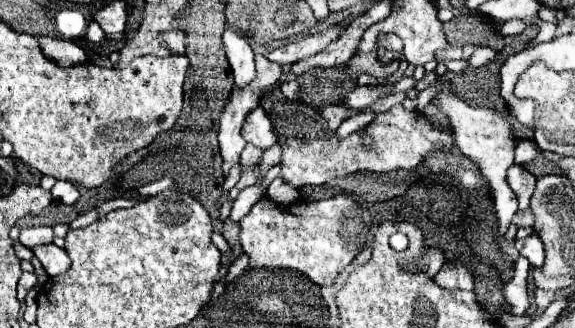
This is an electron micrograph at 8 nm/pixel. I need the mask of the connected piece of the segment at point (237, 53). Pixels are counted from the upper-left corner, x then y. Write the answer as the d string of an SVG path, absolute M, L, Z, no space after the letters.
M230 27L224 33L224 47L226 47L228 63L230 63L232 73L234 73L234 85L238 89L242 89L248 83L252 83L252 79L256 77L252 47L240 33L236 33Z

